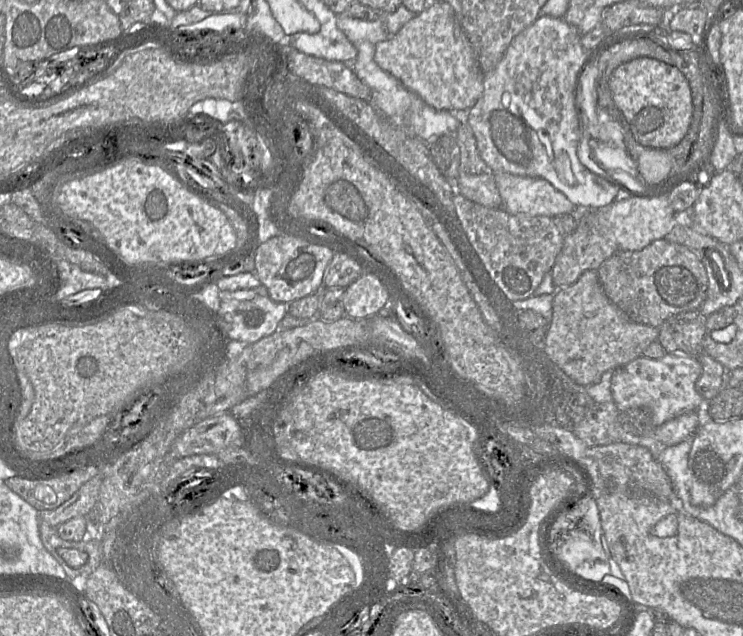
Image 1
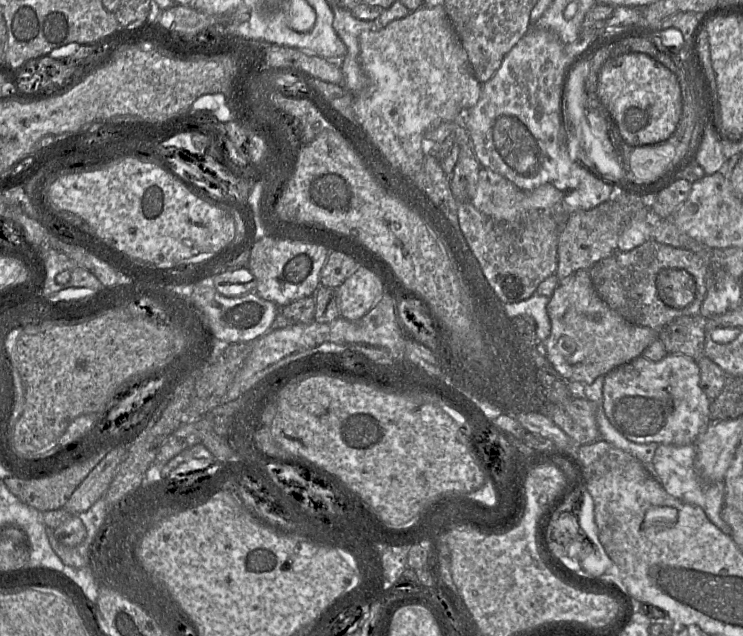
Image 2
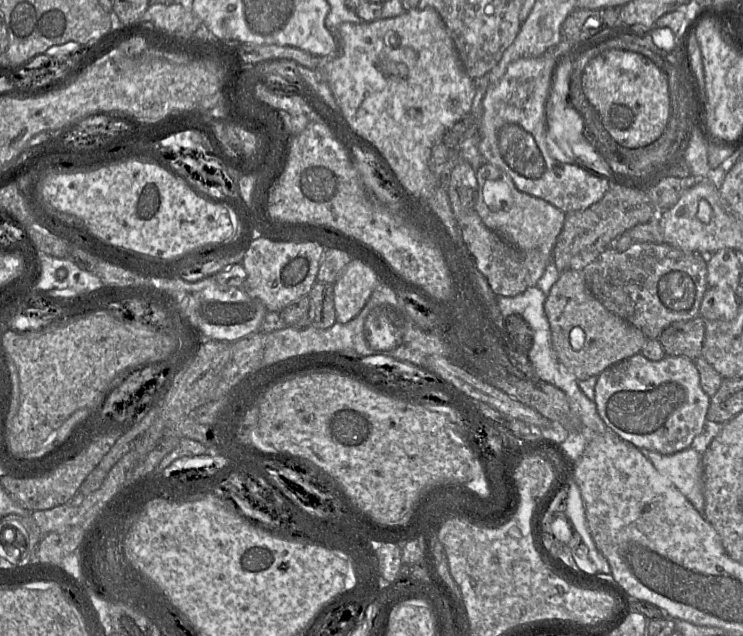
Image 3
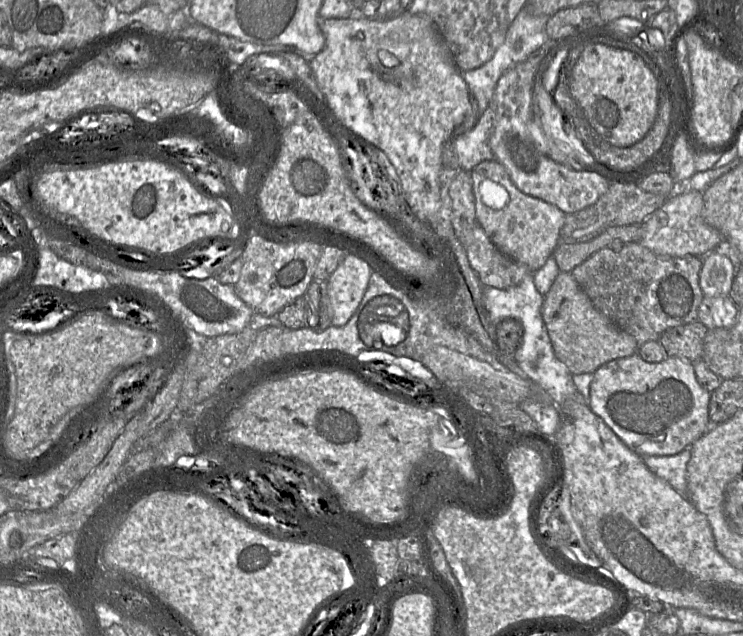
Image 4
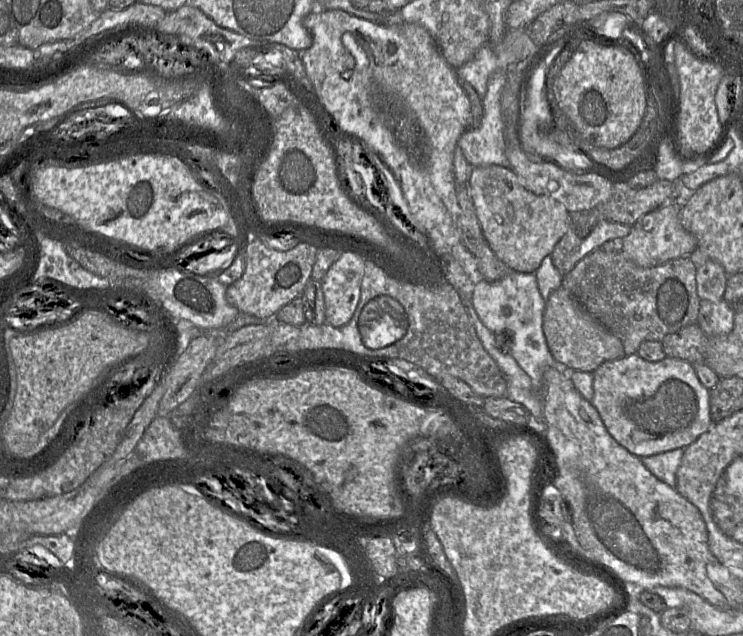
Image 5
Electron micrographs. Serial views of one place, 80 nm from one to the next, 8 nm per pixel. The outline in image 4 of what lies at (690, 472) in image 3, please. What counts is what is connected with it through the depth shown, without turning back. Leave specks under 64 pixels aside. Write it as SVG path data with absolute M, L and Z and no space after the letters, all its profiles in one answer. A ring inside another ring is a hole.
M691 449L669 456L641 456L647 468L657 477L667 482L681 496L687 498L687 465Z

